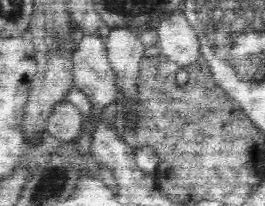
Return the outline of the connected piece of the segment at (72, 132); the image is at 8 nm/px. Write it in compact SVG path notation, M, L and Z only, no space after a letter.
M68 100L58 102L47 119L46 131L56 139L68 143L81 134L82 114L79 107Z

